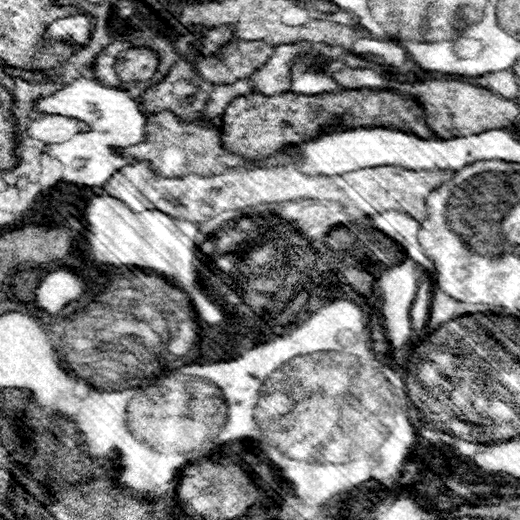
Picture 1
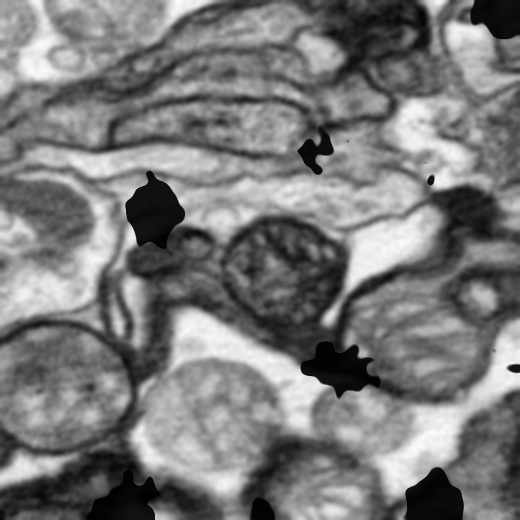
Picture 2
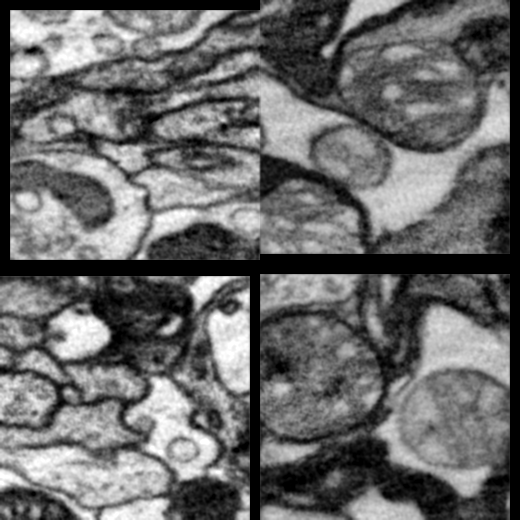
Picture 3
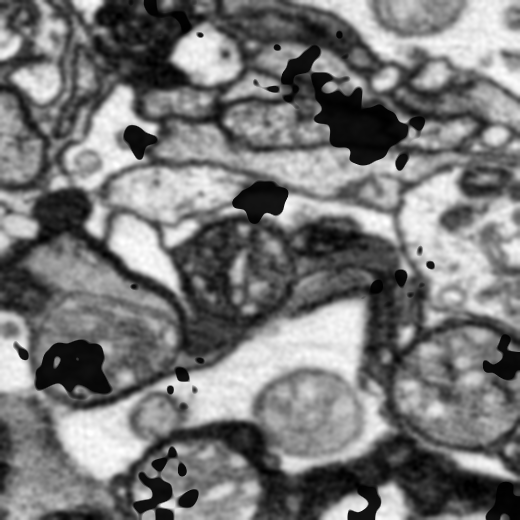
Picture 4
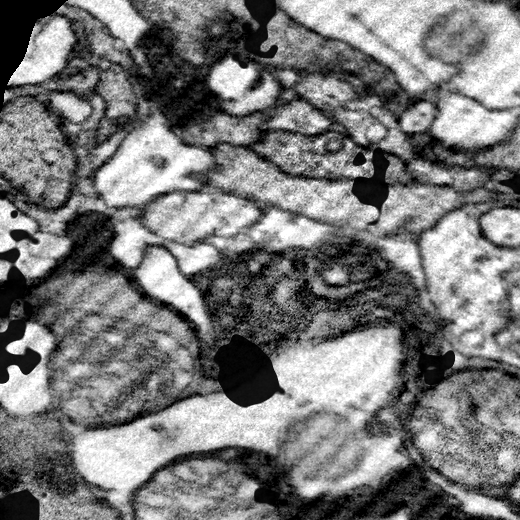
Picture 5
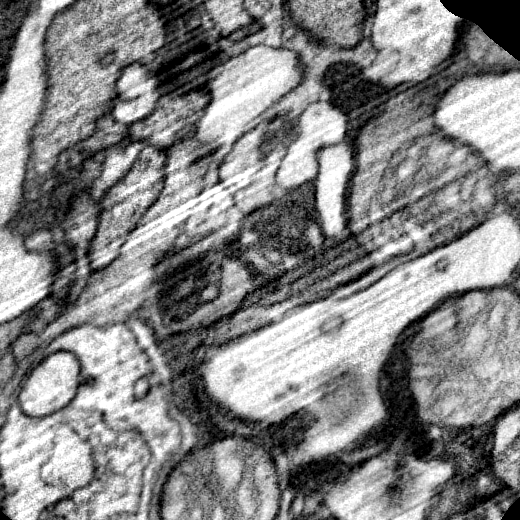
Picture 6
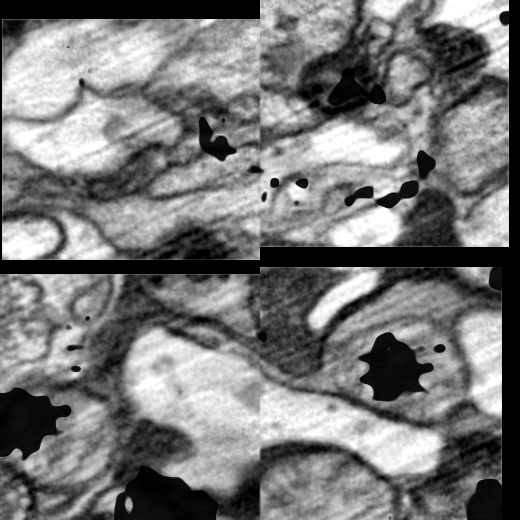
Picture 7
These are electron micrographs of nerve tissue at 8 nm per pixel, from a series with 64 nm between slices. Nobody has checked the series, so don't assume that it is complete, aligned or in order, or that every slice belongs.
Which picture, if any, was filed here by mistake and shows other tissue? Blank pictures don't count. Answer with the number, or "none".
none

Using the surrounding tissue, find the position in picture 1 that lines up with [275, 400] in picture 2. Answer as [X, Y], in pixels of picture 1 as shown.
[264, 392]

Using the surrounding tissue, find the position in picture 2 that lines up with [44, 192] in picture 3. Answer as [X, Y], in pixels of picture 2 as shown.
[15, 209]

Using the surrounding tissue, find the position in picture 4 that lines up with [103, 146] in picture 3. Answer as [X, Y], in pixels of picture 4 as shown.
[449, 158]

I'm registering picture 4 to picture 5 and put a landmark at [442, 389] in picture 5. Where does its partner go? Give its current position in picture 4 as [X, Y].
[427, 349]

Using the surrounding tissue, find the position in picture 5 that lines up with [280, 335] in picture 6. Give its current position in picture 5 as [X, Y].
[321, 358]

